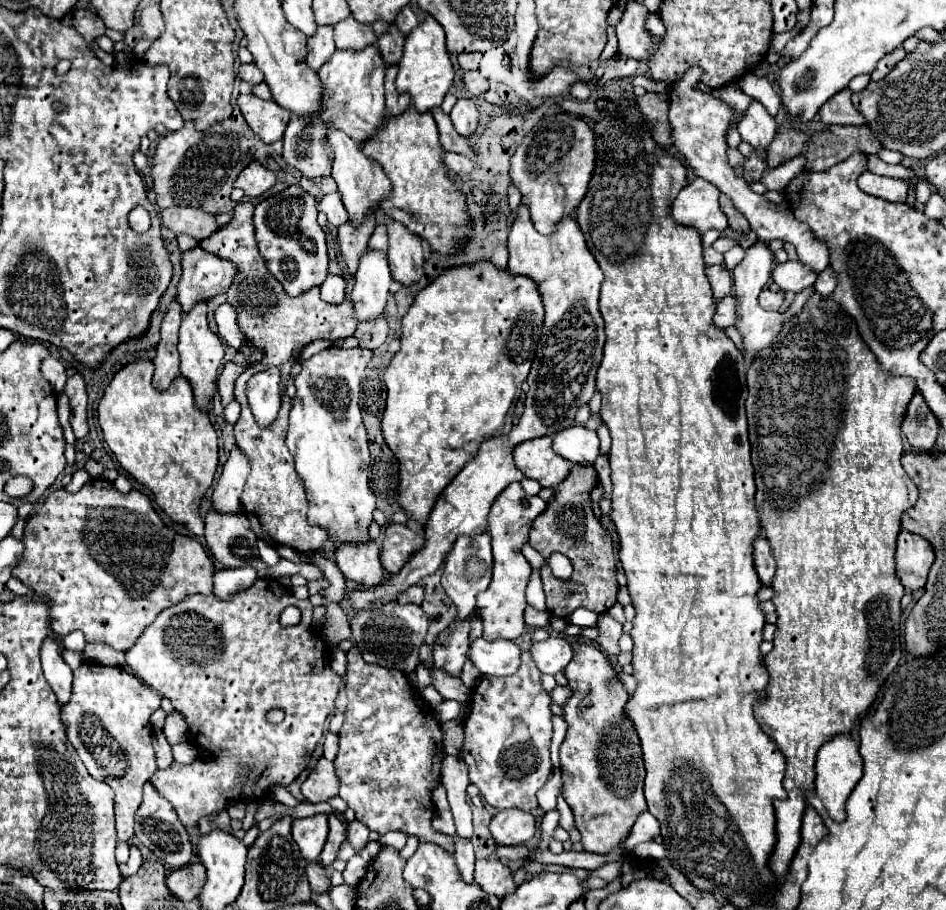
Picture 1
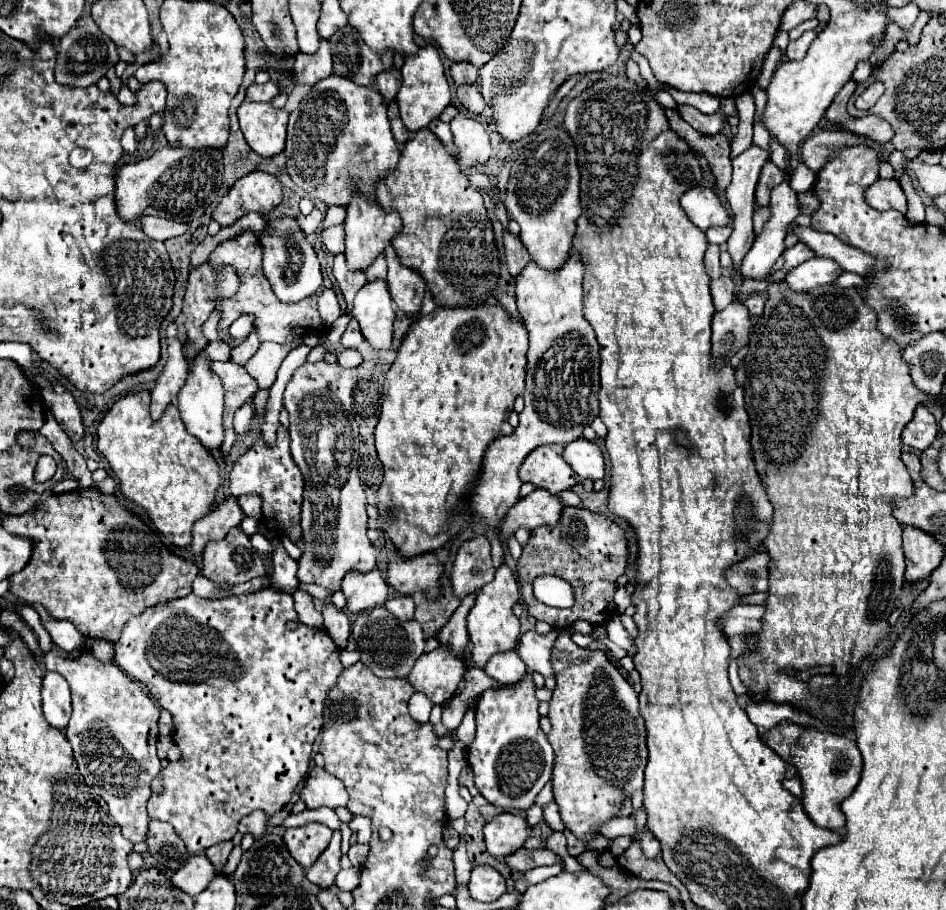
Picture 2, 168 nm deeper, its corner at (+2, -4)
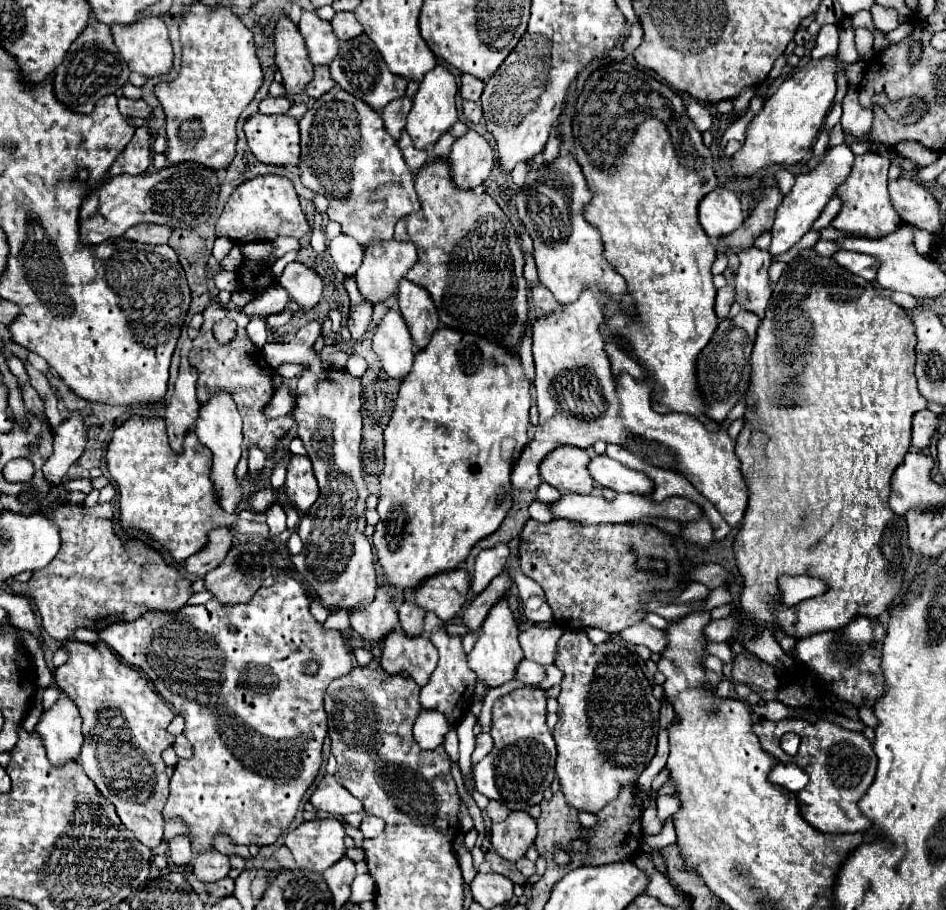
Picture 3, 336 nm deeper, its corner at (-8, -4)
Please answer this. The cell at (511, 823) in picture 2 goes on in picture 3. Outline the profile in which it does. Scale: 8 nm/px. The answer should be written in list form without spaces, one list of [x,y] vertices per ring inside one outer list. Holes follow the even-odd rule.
[[[523,811],[511,813],[505,821],[493,823],[491,841],[495,853],[507,861],[517,861],[525,855],[537,837],[537,823]]]

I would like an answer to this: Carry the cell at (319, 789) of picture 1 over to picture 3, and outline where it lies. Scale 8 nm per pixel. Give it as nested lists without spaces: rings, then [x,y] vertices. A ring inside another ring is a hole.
[[[325,775],[317,789],[311,795],[311,803],[317,811],[333,813],[333,815],[347,815],[353,811],[363,811],[363,803],[353,797],[333,775]]]

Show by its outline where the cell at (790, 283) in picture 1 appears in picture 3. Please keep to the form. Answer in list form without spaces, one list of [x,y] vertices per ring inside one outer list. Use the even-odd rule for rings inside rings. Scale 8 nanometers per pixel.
[[[837,251],[833,255],[833,259],[837,261],[837,265],[841,265],[843,269],[847,269],[853,275],[859,275],[867,281],[875,281],[875,273],[877,273],[877,263],[873,257],[863,255],[863,253],[851,253],[851,251]]]

